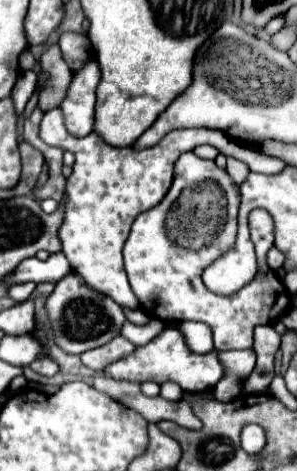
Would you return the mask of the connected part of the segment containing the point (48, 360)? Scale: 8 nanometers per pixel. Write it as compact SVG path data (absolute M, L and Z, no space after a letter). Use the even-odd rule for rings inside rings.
M41 356L37 358L33 363L30 364L30 367L34 369L35 372L43 374L43 376L51 377L57 374L57 362L51 358L51 356Z

